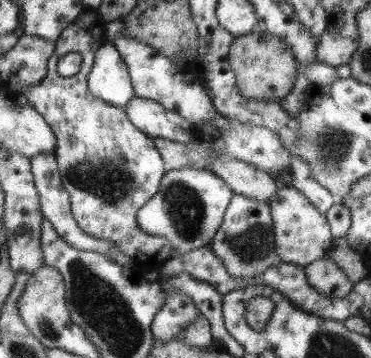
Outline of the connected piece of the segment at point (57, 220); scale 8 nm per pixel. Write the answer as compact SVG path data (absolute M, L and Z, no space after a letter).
M41 153L31 159L31 170L34 178L36 189L39 193L40 208L42 216L45 220L50 221L54 230L62 237L68 245L81 251L92 251L106 256L109 260L116 262L118 265L123 265L125 269L137 269L139 263L133 257L122 254L118 248L115 248L111 241L94 238L87 235L80 229L77 222L74 220L71 211L71 201L68 190L62 185L61 173L57 164L57 159L54 153Z

